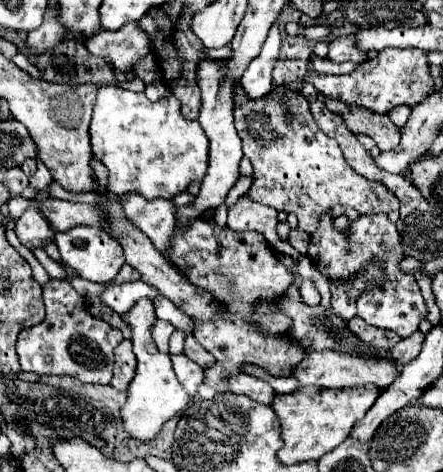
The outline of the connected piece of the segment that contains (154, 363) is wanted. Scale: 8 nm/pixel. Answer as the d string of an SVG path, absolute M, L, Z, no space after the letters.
M143 299L137 301L135 307L127 313L121 315L121 319L129 325L131 329L131 341L133 341L133 353L137 357L137 373L129 385L129 397L127 403L121 409L123 415L123 425L125 429L139 441L149 441L153 439L159 429L163 427L163 423L167 419L171 419L175 413L183 411L191 397L185 393L185 389L181 387L181 383L175 377L175 371L171 367L171 359L161 353L153 341L153 325L157 323L157 315L155 315L155 303L153 299Z

